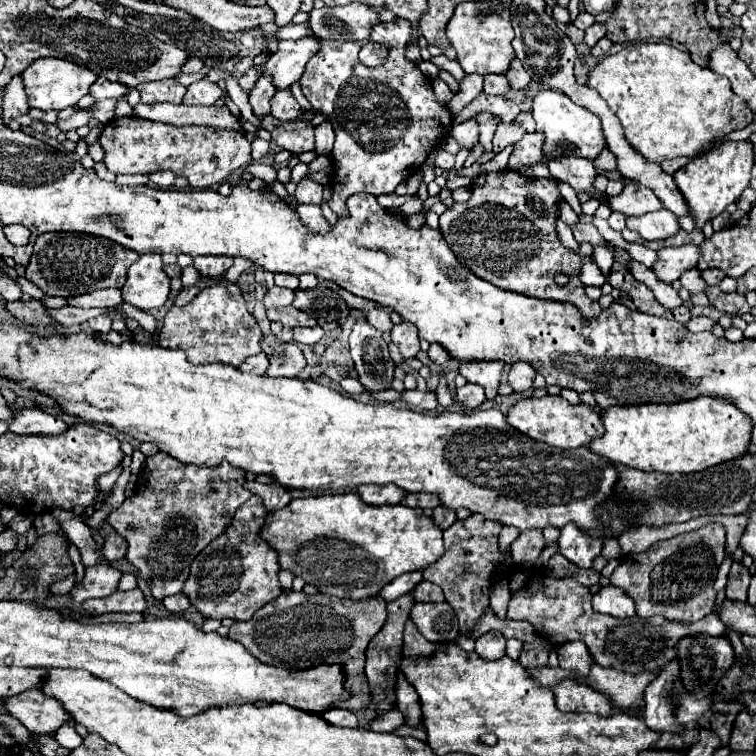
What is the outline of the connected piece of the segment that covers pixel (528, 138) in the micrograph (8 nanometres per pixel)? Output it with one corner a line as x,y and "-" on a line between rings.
534,131
534,133
526,133
520,141
514,143
514,149
510,153
508,159
508,169
520,169
524,165
536,165
540,161
544,161
544,135

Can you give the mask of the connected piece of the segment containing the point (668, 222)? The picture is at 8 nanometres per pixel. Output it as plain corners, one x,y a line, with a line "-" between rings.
668,209
652,211
642,217
626,217
626,227
640,233
648,241
668,239
670,235
674,235
680,229
676,215
672,215
672,211
668,211

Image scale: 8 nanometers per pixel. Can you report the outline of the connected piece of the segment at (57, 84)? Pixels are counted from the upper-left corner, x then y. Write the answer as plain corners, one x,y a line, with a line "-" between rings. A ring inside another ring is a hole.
38,59
22,73
30,107
38,107
42,111
48,111
48,109
62,111
66,107
74,107
88,93
96,77
98,75
92,73
90,69
80,67
78,63
72,63
66,59

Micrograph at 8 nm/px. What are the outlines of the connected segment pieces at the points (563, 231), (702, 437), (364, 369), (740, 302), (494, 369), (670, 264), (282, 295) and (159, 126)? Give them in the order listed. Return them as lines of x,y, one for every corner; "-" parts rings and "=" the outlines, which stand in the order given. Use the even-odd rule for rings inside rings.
558,219
558,223
556,223
556,231
558,231
558,237
560,237
560,241
564,243
564,247
580,253
580,243
574,239
570,227
564,227
564,225
562,225
562,219
=
696,397
680,403
646,403
602,411
606,433
590,443
596,455
640,471
698,473
748,453
754,423
720,397
=
356,321
350,335
350,353
358,381
368,393
392,387
396,365
388,355
382,333
368,325
368,321
=
706,287
704,289
708,301
722,313
728,313
728,315
744,315
750,311
750,305
746,303
746,297
740,295
740,293
724,293
720,291
720,287
=
460,363
460,375
476,385
482,385
486,389
486,397
494,399
498,395
502,367
504,363
=
696,245
682,247
660,247
658,259
652,267
656,277
664,283
674,283
686,269
696,267
696,259
700,257
700,249
=
272,287
268,289
264,297
266,307
288,307
294,301
294,291
292,289
282,289
282,287
=
136,115
112,119
98,143
104,149
104,165
114,175
120,173
156,173
162,169
174,175
184,175
192,189
208,189
222,183
232,171
246,167
250,157
250,141
236,129
218,127
176,127
168,123
154,123

